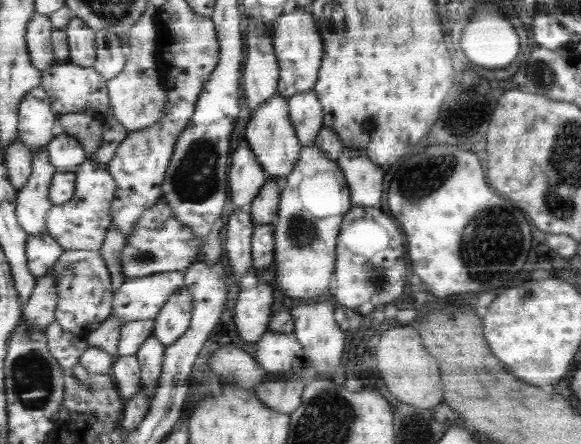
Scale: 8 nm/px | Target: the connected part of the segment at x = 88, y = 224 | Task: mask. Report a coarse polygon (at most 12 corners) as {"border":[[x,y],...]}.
{"border":[[84,162],[72,201],[55,205],[48,233],[63,248],[102,250],[118,182]]}

